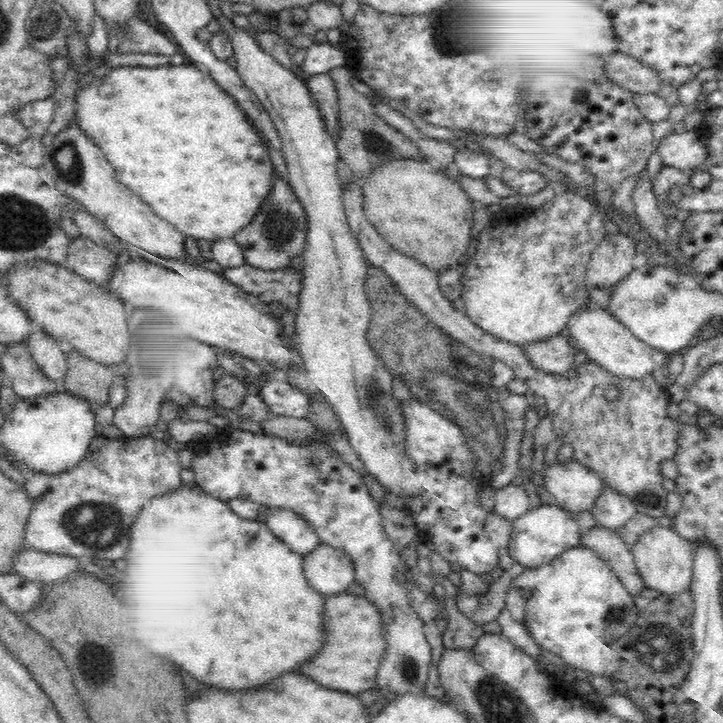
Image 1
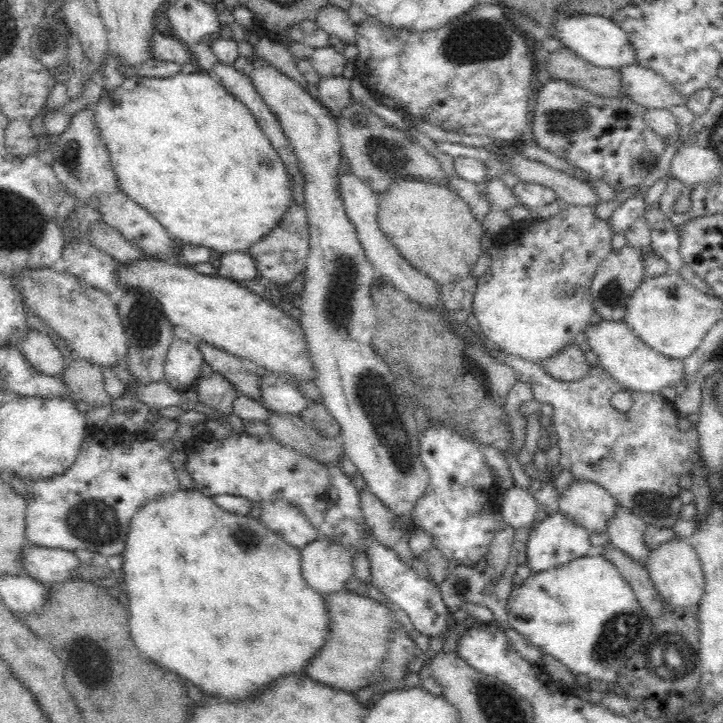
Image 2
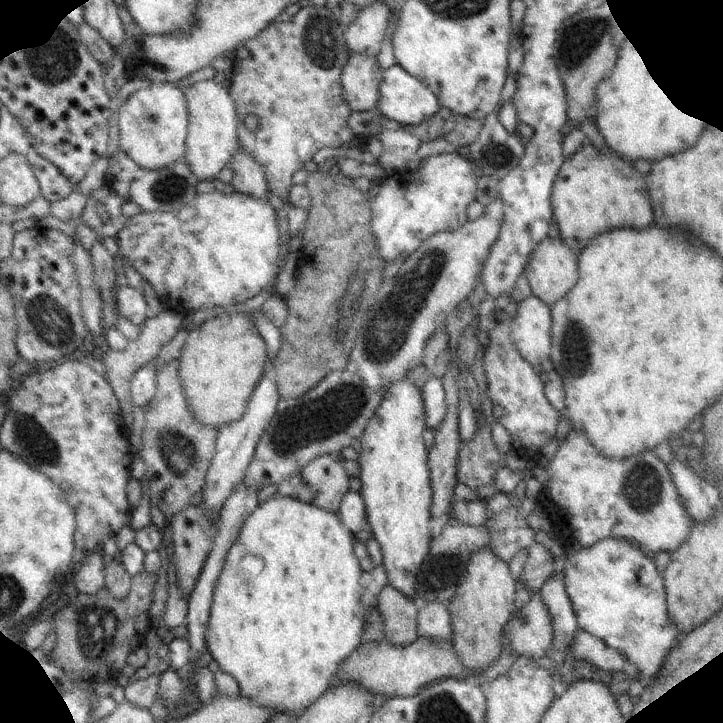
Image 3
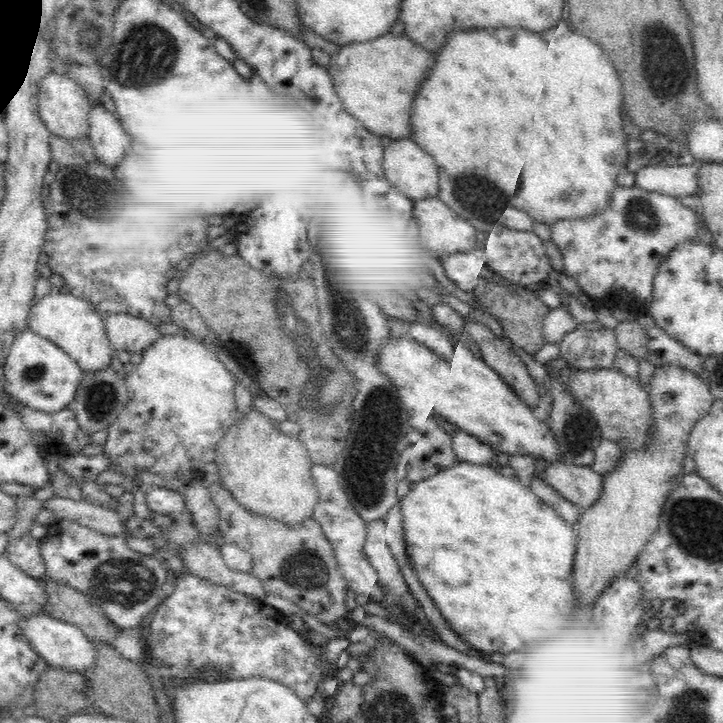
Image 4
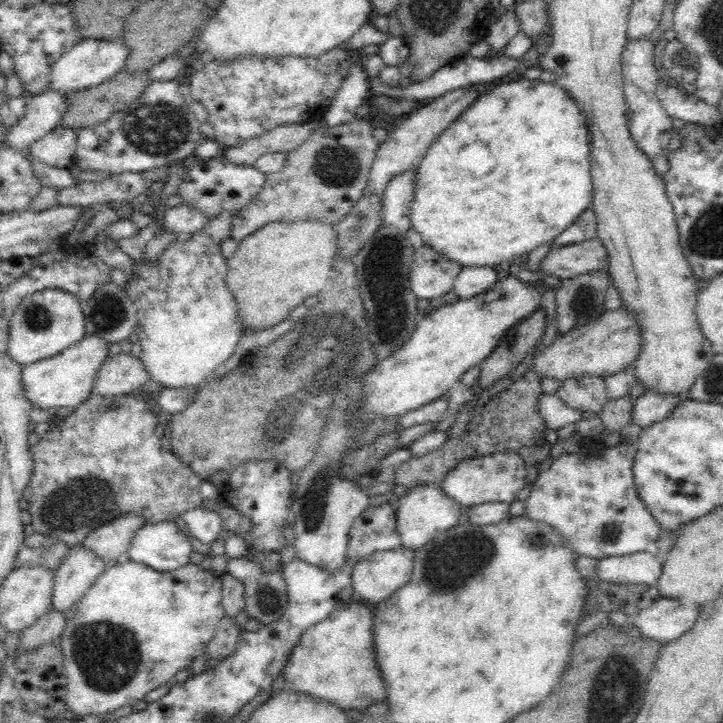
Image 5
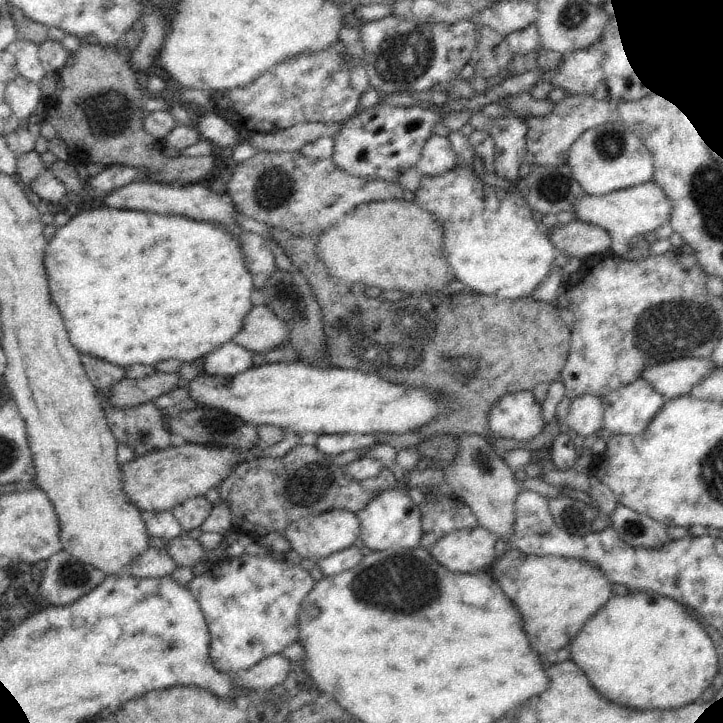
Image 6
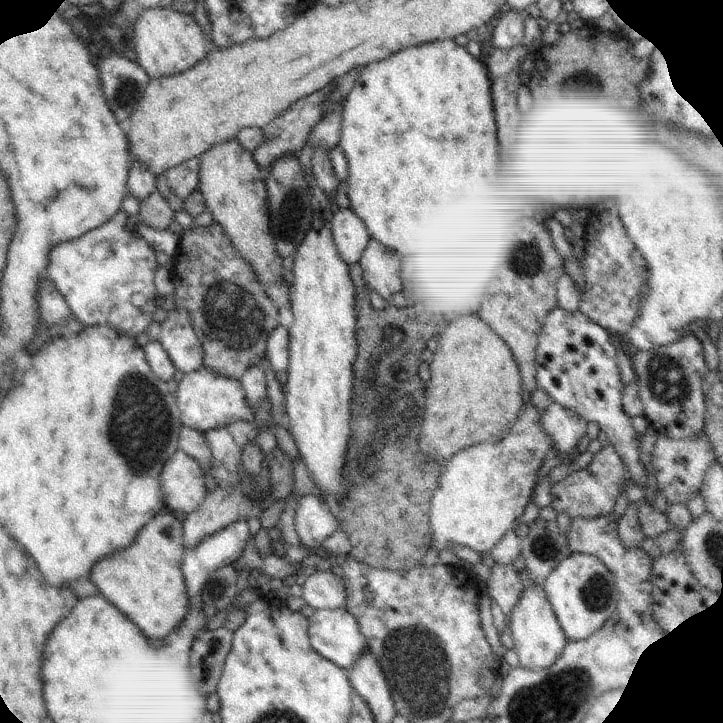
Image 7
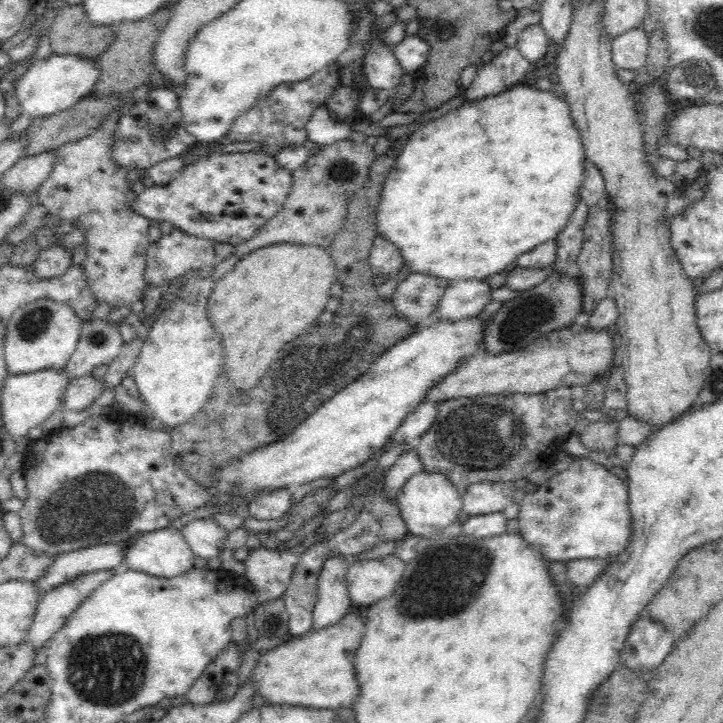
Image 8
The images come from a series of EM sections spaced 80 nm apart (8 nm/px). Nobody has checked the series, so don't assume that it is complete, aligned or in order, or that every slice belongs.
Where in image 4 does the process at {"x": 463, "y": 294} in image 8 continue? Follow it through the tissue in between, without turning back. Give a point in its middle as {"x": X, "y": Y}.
{"x": 468, "y": 448}

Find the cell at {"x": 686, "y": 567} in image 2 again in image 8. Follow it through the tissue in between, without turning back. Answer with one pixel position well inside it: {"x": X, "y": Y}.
{"x": 5, "y": 612}

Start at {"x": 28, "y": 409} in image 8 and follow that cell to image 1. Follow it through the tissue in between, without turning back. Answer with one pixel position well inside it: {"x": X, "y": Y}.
{"x": 608, "y": 342}

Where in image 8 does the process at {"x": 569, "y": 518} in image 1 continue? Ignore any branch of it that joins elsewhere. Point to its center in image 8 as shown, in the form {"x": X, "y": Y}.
{"x": 162, "y": 553}

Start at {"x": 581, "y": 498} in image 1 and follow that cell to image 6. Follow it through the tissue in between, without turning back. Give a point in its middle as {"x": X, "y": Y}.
{"x": 672, "y": 380}

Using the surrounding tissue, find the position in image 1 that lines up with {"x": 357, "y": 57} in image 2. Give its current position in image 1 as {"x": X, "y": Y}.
{"x": 349, "y": 50}

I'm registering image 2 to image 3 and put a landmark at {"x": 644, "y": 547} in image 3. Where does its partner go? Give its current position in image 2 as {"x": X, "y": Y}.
{"x": 51, "y": 495}

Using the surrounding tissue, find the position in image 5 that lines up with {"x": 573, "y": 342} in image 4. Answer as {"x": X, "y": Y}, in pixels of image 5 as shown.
{"x": 565, "y": 395}

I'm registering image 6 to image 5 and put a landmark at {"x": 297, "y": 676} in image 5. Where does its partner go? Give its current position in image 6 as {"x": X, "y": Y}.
{"x": 588, "y": 589}

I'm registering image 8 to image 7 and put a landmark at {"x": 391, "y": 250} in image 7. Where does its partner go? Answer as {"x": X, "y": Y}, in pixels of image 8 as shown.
{"x": 430, "y": 270}

